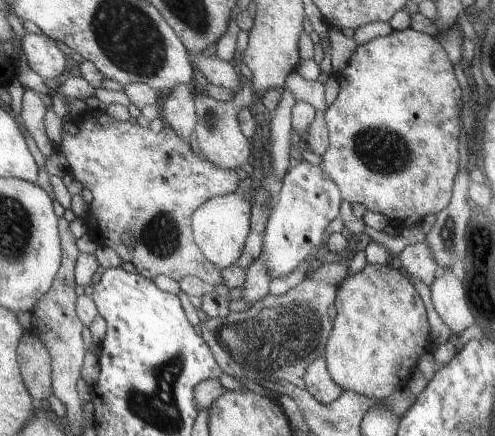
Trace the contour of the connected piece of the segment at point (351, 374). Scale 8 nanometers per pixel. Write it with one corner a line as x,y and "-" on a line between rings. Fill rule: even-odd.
365,264
359,273
342,280
337,286
334,301
337,314
333,320
335,323
328,339
327,351
324,353
329,373
344,391
373,397
377,401
387,400
397,389
406,386
411,371
417,365
417,359
425,353
423,349
429,349
433,343
429,339
431,325
427,319
427,309
415,287
411,285
411,281
403,275
403,271
397,271
397,267
394,268
389,264

